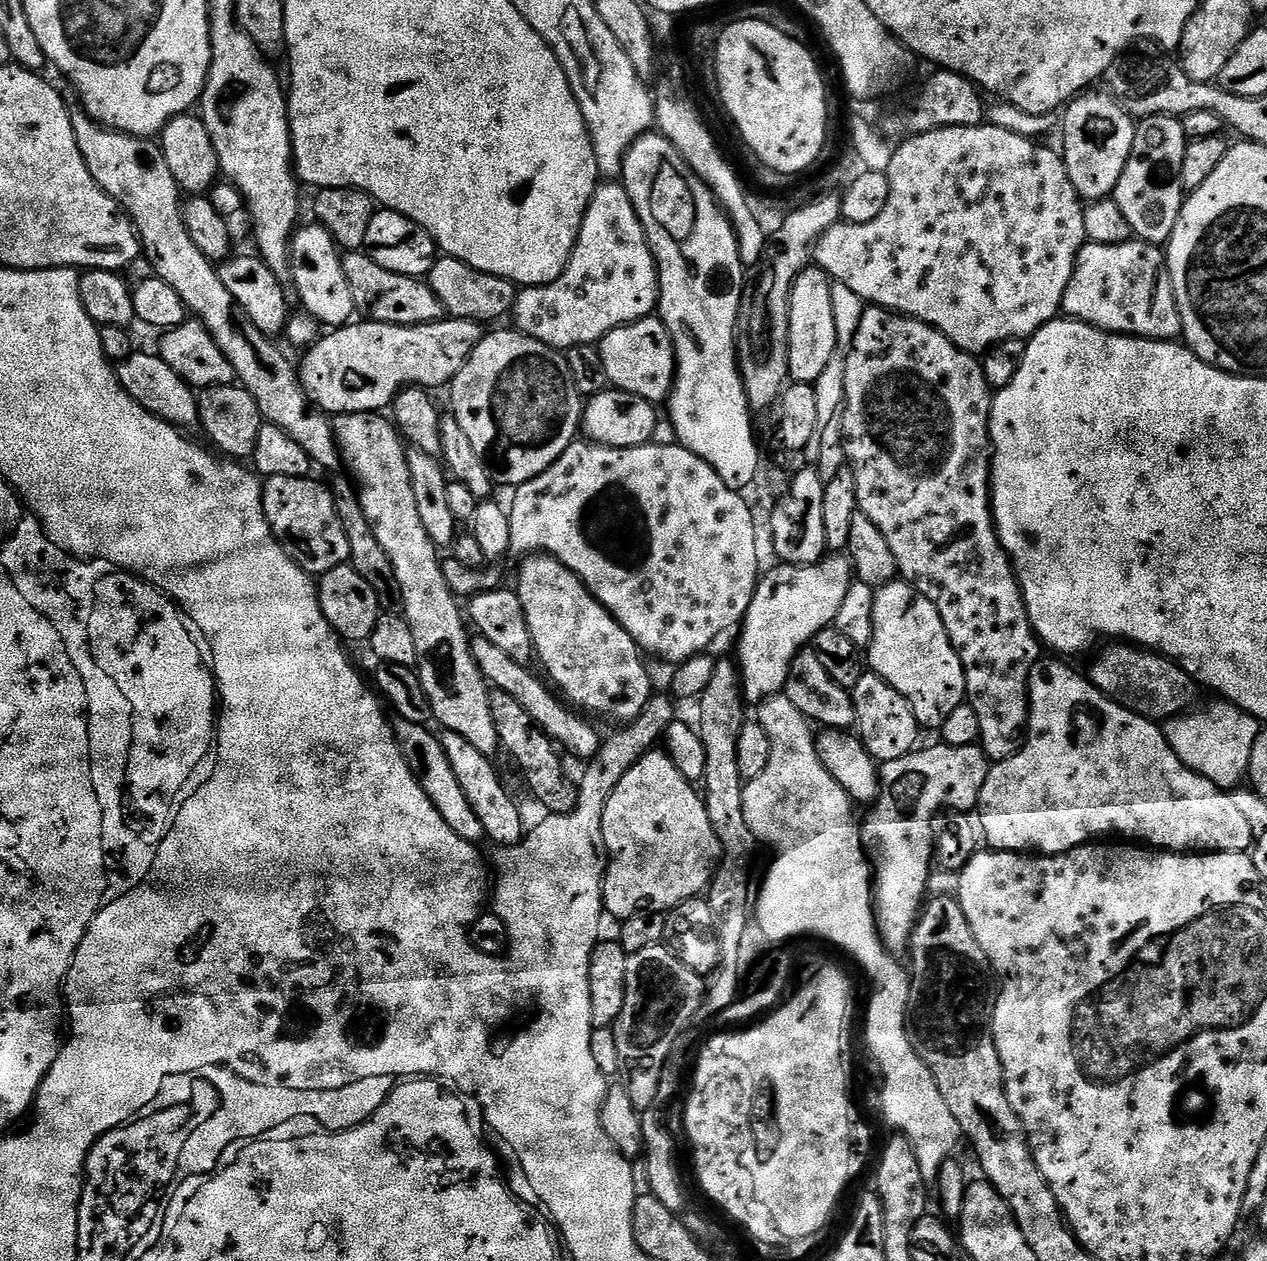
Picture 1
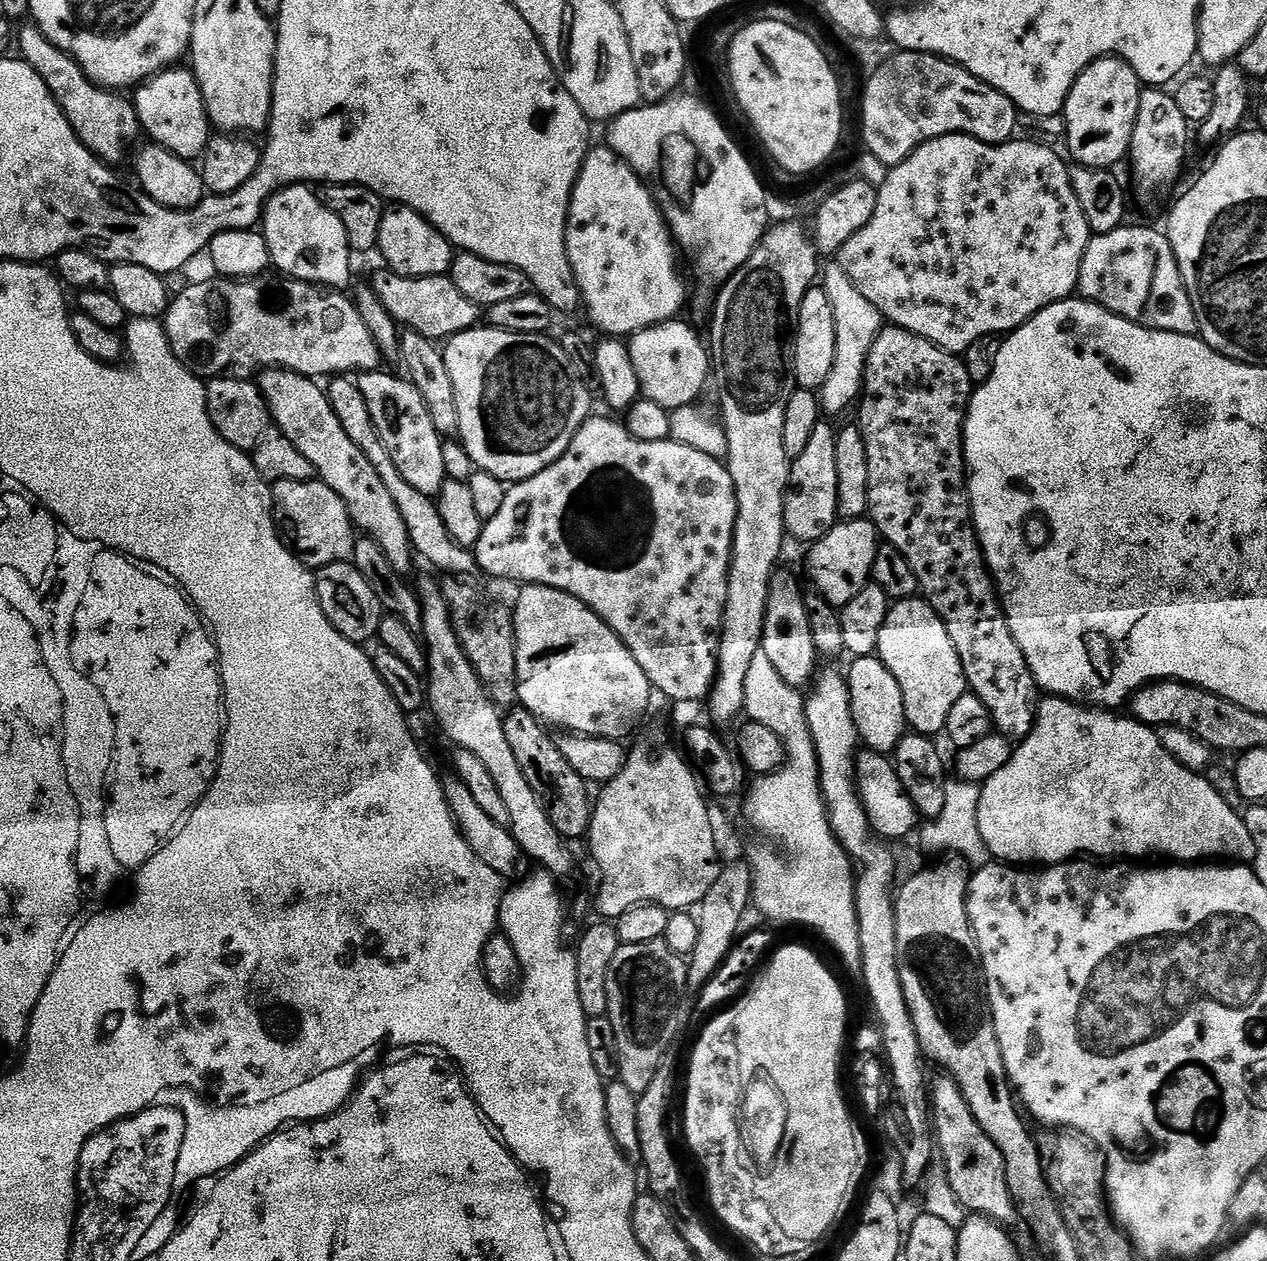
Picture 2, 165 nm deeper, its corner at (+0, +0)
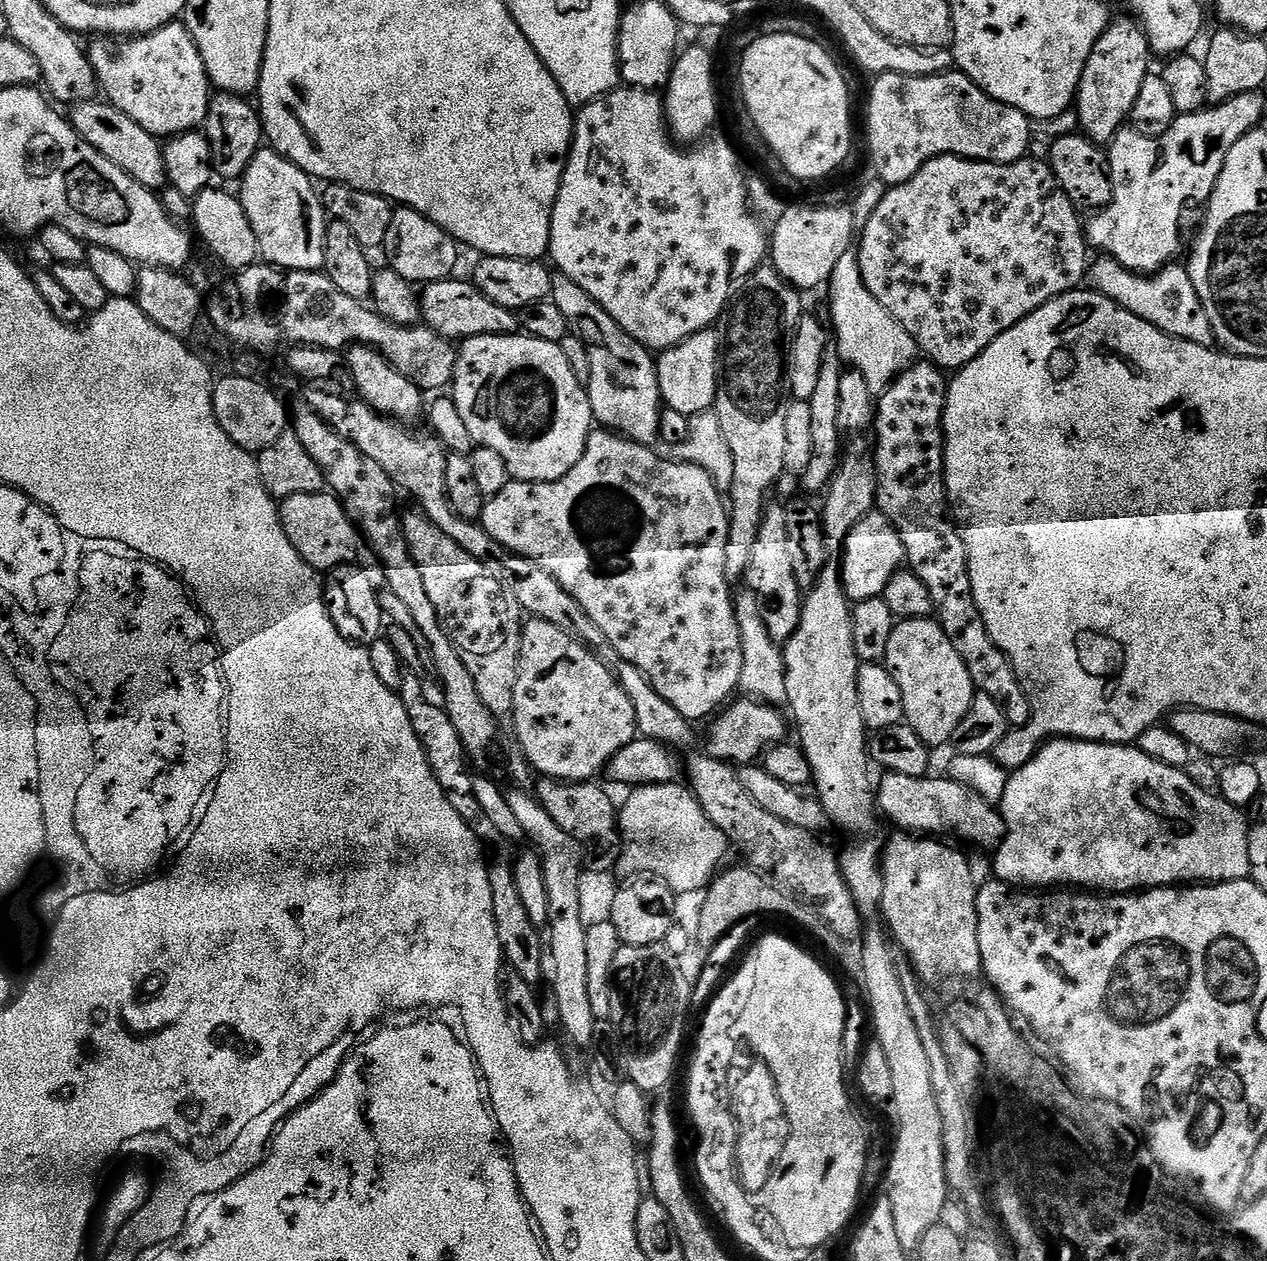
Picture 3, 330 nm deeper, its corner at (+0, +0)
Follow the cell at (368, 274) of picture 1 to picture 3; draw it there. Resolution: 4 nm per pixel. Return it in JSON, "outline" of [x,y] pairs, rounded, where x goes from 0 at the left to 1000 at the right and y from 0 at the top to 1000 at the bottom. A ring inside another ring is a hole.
{"outline":[[[354,220],[334,226],[330,236],[331,250],[337,259],[358,271],[365,271],[375,266],[406,266],[411,262],[412,257],[408,248],[393,243],[393,239],[387,239],[387,236],[381,235],[375,225],[369,221],[360,221]]]}

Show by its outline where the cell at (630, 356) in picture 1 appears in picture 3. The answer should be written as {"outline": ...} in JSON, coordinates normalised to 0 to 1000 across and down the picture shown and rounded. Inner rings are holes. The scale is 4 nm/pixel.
{"outline":[[[564,262],[552,263],[533,273],[531,276],[523,277],[517,283],[517,287],[521,316],[526,323],[545,331],[552,327],[558,327],[564,321],[568,288],[568,270]]]}

